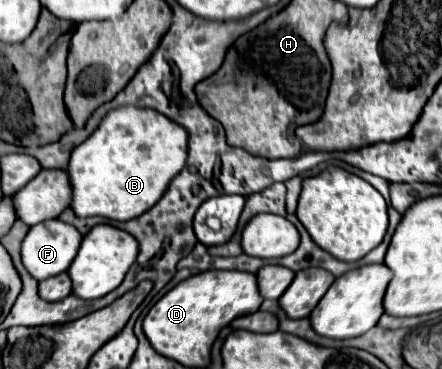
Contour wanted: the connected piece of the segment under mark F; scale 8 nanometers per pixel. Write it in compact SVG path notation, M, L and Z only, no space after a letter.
M60 220L40 222L40 224L36 224L36 226L32 226L28 230L28 234L26 234L24 242L22 242L22 248L20 248L22 264L26 266L30 276L36 278L38 282L46 280L46 278L52 278L52 276L58 276L58 274L66 272L68 266L72 264L80 242L82 242L82 234L74 226L64 224Z

